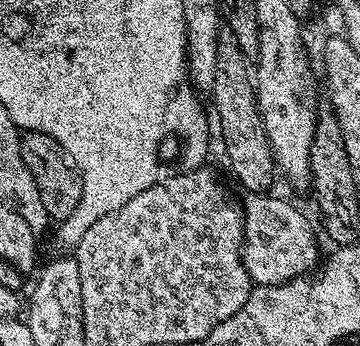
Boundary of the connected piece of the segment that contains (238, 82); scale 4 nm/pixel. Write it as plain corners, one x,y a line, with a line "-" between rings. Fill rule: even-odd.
225,26
218,29
216,42
216,74
212,85
214,108
218,111
218,124
222,127
222,144
226,147
226,160
234,176
250,194
266,194
271,191
276,177
274,152
266,137
262,119
258,113
258,93
252,79
248,57
240,50
236,34

